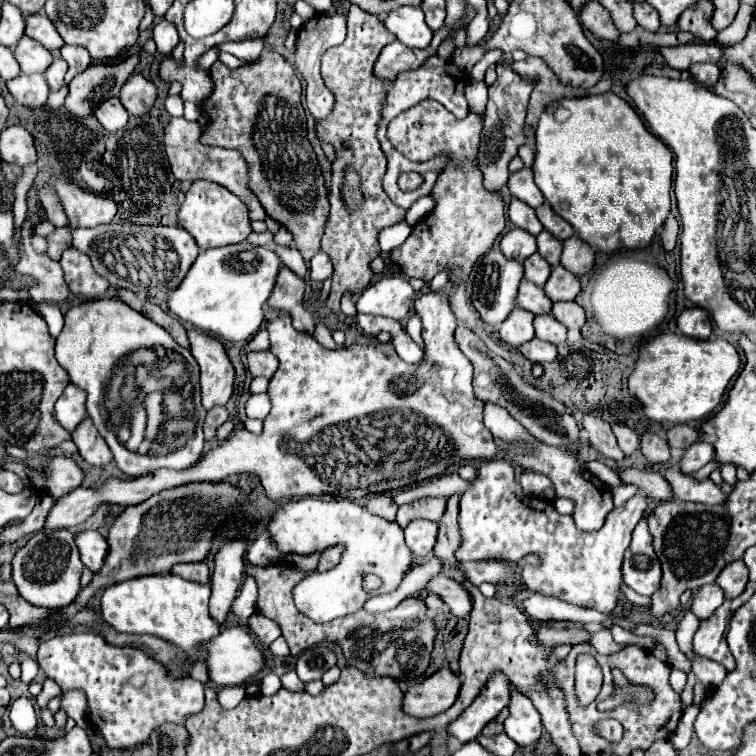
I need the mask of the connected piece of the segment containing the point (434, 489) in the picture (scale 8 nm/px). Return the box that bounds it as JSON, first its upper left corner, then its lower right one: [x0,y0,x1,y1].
[393,474,469,506]

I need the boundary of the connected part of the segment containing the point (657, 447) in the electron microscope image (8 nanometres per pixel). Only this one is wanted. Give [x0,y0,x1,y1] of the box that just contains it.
[641,432,669,464]

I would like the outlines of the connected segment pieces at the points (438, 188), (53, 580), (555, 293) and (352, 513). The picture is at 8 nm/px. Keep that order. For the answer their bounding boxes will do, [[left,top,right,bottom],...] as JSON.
[[387,100,505,288],[11,528,83,610],[545,266,579,302],[269,498,413,622]]

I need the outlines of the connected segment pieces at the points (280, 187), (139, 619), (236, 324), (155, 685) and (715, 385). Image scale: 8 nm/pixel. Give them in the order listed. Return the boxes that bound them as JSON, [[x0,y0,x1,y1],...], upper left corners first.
[[201,48,329,262],[101,574,219,652],[167,242,279,342],[37,630,203,748],[629,308,741,424]]

